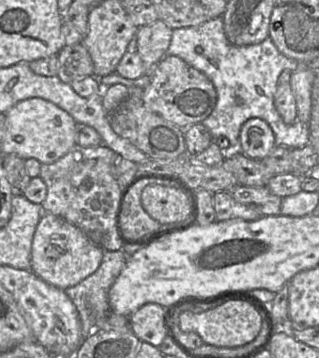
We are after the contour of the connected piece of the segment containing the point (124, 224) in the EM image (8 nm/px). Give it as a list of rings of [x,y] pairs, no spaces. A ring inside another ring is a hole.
[[[143,179],[122,198],[118,214],[118,226],[122,234],[136,243],[143,243],[160,234],[166,226],[153,219],[141,203],[142,190],[149,184],[167,183],[159,179]]]

